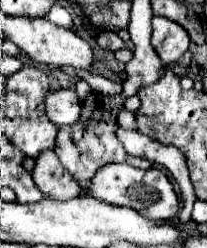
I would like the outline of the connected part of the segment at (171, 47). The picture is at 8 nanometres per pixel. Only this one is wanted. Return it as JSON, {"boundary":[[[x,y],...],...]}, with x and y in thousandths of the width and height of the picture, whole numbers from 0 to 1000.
{"boundary":[[[734,77],[734,190],[773,222],[783,254],[841,262],[860,230],[908,198],[918,149],[860,93],[821,93],[821,77]]]}

